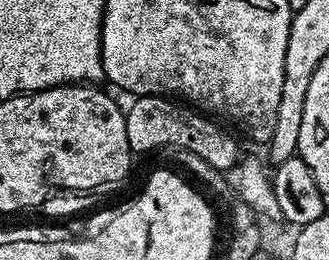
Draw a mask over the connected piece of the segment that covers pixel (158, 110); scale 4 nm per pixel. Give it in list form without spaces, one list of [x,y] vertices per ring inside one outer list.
[[[141,95],[133,98],[131,102],[132,108],[129,106],[125,110],[124,120],[126,121],[126,141],[130,141],[130,149],[133,153],[156,151],[159,147],[172,147],[171,149],[179,149],[181,151],[193,151],[195,155],[202,157],[202,161],[207,161],[209,165],[214,165],[214,169],[225,173],[235,167],[241,158],[242,152],[240,152],[239,145],[236,144],[235,137],[227,135],[219,127],[221,124],[215,118],[209,117],[207,114],[201,113],[191,106],[181,105],[179,102],[162,95]]]

